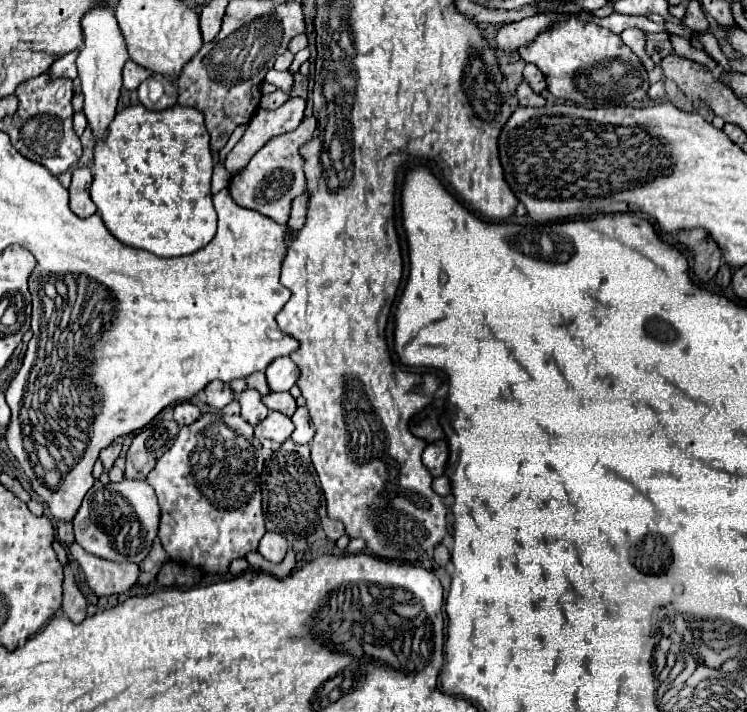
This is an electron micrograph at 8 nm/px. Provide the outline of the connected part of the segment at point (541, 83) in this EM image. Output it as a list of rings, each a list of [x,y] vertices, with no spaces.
[[[525,65],[523,77],[525,77],[525,81],[529,83],[529,87],[531,87],[535,93],[541,93],[541,91],[545,89],[545,77],[543,77],[543,73],[541,73],[535,65]]]

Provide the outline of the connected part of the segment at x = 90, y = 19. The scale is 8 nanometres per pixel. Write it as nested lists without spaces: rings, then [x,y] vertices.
[[[95,5],[93,9],[89,9],[81,19],[81,29],[83,29],[83,47],[79,49],[77,69],[81,79],[81,91],[85,97],[83,111],[87,115],[89,125],[93,127],[93,135],[99,139],[107,135],[107,125],[115,117],[117,99],[121,91],[121,71],[129,55],[123,33],[119,31],[113,9],[109,5]]]

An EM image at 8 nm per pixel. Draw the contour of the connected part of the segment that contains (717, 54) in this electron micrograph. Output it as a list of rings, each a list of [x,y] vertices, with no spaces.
[[[703,33],[703,35],[695,35],[701,43],[703,43],[703,47],[705,47],[705,53],[721,67],[721,71],[725,71],[725,73],[729,73],[731,71],[731,65],[729,65],[729,59],[721,53],[721,49],[719,49],[719,43],[717,43],[717,39],[711,35],[711,33]]]

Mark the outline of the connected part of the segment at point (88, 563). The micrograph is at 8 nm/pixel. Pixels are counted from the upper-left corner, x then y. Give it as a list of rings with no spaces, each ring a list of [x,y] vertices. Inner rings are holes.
[[[77,543],[69,545],[69,553],[73,559],[77,559],[81,569],[85,571],[89,587],[99,597],[119,595],[131,589],[137,581],[139,567],[135,563],[113,563],[107,559],[99,559],[95,555],[85,553],[85,549],[81,549],[81,545]]]

